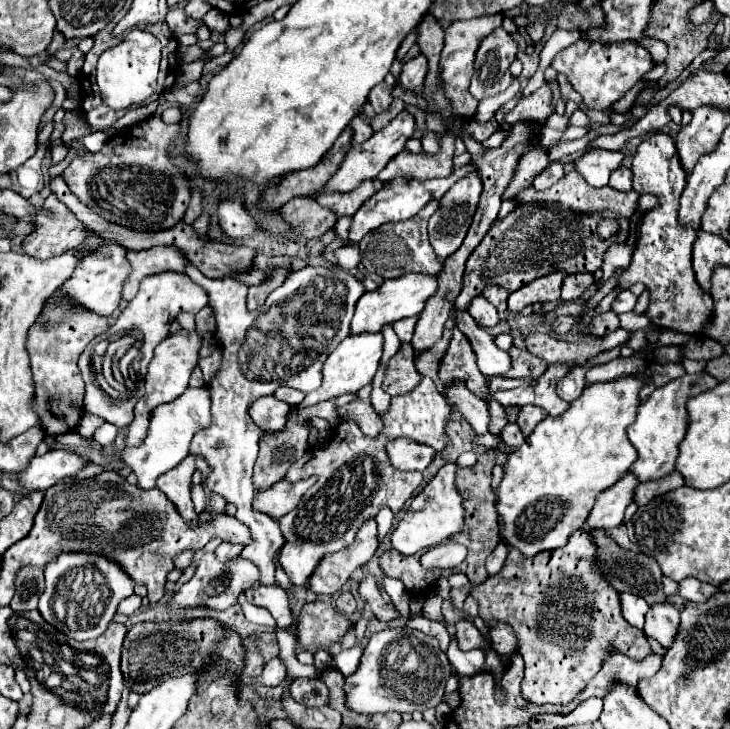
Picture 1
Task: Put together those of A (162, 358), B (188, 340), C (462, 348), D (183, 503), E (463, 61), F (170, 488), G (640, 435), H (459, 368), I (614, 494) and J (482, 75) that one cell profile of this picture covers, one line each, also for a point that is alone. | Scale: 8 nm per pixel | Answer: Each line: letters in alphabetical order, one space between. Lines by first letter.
A B
C H
D F
E
G
I
J

